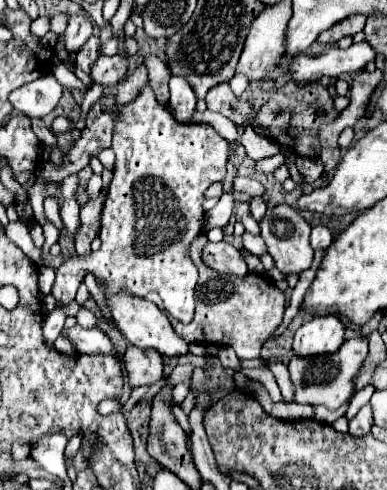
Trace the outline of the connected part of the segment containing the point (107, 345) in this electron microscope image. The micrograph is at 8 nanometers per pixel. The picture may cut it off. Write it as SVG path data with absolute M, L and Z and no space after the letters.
M74 326L70 330L64 330L64 334L70 338L70 342L76 346L80 354L108 354L122 360L112 340L102 330L96 330L96 328L86 330L82 326Z

